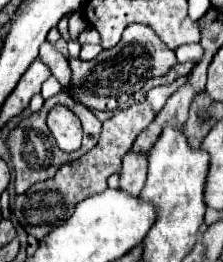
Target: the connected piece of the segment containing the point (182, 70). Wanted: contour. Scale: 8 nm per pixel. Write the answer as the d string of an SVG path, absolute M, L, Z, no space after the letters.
M184 62L184 64L176 64L176 66L172 66L170 68L170 72L166 74L166 76L160 76L160 78L156 78L156 80L148 80L148 84L142 88L144 92L148 92L148 90L152 90L154 86L160 86L160 84L170 84L170 82L174 82L176 78L180 78L180 76L188 76L192 70L190 68L194 68L196 66L196 62Z

